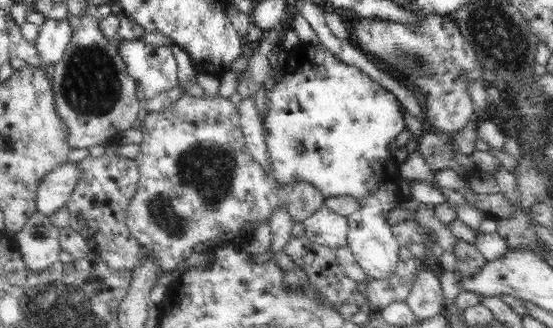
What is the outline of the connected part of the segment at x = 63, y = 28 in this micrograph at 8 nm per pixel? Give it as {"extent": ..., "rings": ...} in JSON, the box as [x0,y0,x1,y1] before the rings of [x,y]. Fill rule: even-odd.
{"extent":[35,18,74,65],"rings":[[[67,18],[46,19],[38,31],[35,48],[41,56],[42,65],[57,63],[73,38],[74,30],[71,23]]]}

